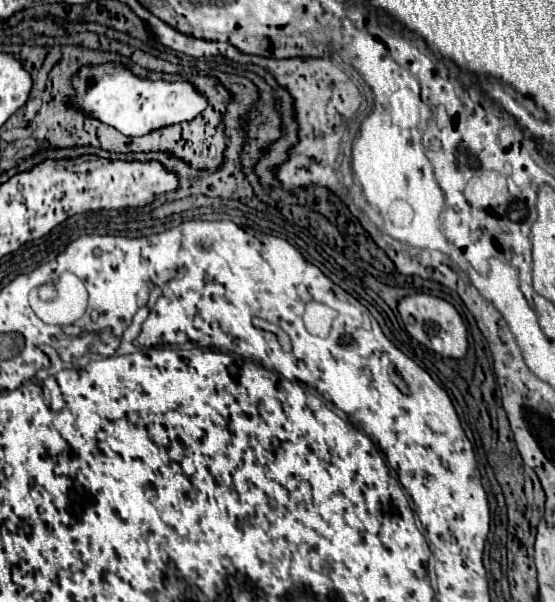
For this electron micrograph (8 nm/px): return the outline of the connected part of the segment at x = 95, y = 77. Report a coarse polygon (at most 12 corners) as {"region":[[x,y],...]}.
{"region":[[82,65],[68,107],[126,137],[192,121],[188,81]]}

